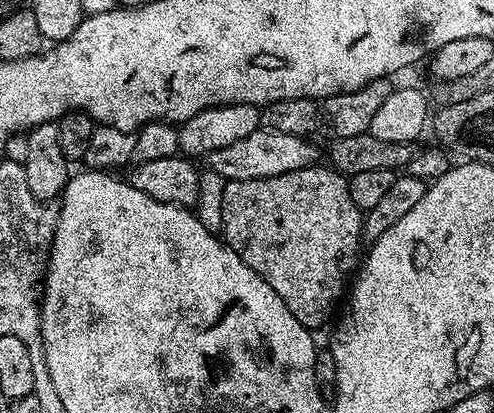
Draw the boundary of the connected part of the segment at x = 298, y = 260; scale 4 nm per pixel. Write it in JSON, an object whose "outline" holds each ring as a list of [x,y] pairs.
{"outline":[[[315,164],[308,168],[300,168],[296,172],[288,172],[284,176],[227,182],[224,188],[221,233],[224,235],[226,245],[231,246],[242,257],[244,264],[248,264],[248,268],[252,268],[252,272],[259,274],[270,285],[272,292],[276,292],[276,296],[280,296],[280,300],[284,300],[284,304],[288,304],[288,312],[292,312],[292,316],[296,316],[296,320],[300,320],[300,324],[304,324],[307,328],[324,325],[333,316],[334,309],[338,306],[338,301],[341,298],[343,301],[344,295],[347,293],[348,287],[351,285],[352,279],[360,266],[360,251],[364,246],[362,237],[363,221],[364,212],[352,200],[352,192],[350,191],[347,175],[338,173],[337,170],[326,164]]]}

